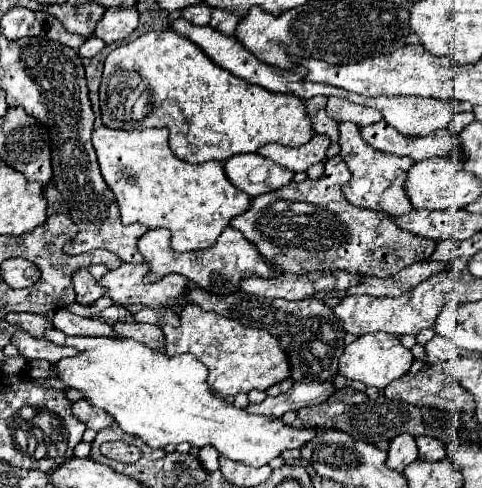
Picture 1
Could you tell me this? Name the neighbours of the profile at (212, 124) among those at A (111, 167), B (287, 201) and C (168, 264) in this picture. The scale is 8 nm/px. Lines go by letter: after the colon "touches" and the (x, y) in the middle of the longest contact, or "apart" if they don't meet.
A: touches (168, 142)
B: apart
C: apart

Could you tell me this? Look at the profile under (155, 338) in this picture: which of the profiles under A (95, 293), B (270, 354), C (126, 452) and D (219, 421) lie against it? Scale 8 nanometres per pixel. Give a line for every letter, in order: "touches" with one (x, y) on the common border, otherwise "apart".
A: apart
B: touches (162, 338)
C: apart
D: touches (139, 342)

